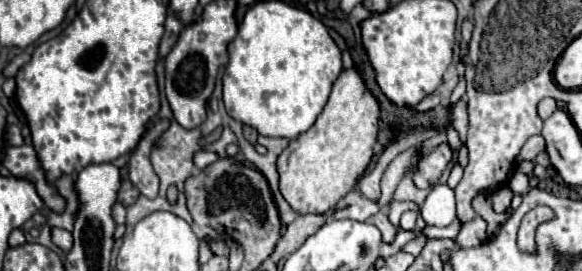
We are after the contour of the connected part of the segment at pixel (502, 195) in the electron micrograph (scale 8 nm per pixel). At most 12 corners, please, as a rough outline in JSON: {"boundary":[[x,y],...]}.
{"boundary":[[509,187],[491,195],[493,211],[503,213],[513,199]]}

